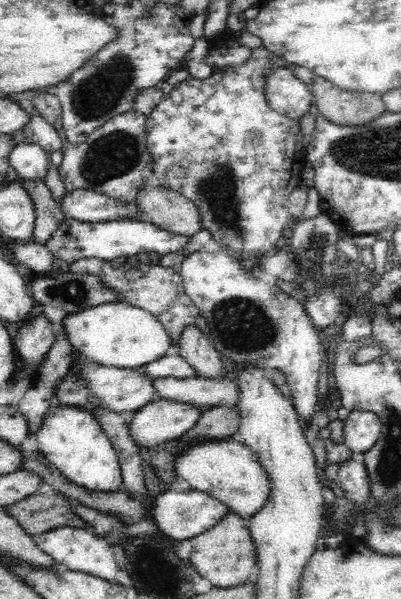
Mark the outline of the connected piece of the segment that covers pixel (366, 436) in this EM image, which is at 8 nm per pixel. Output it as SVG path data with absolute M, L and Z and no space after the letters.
M353 410L344 420L344 442L352 453L367 453L379 439L381 422L371 411Z

